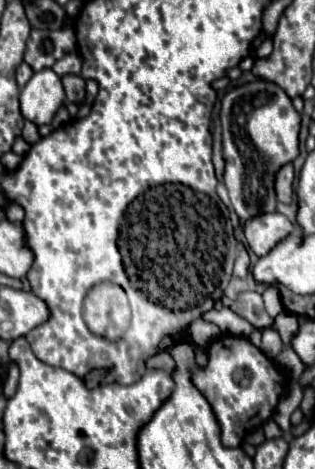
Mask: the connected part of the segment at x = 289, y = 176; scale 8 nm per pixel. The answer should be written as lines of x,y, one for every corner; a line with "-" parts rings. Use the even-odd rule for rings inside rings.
284,165
276,175
276,193
278,201
290,205
294,199
294,165

